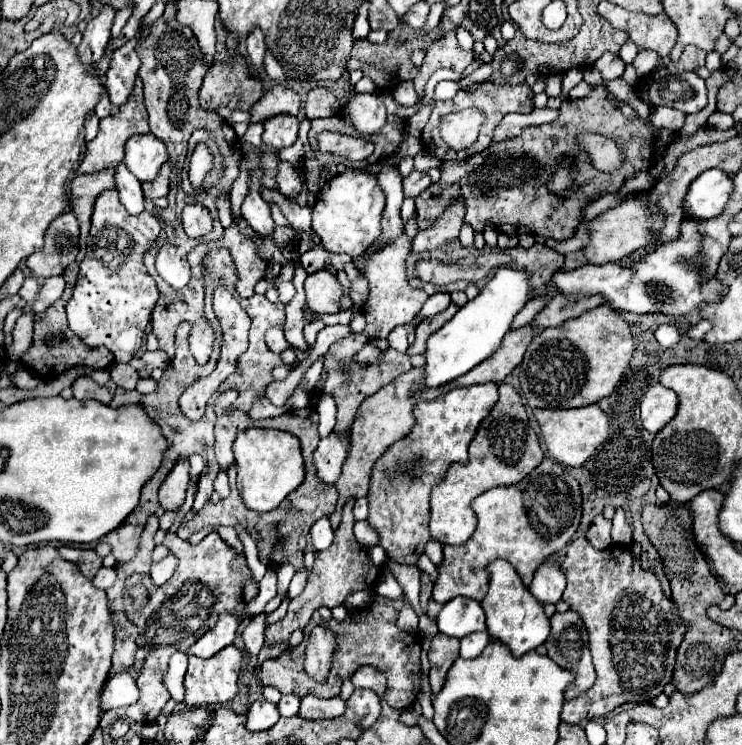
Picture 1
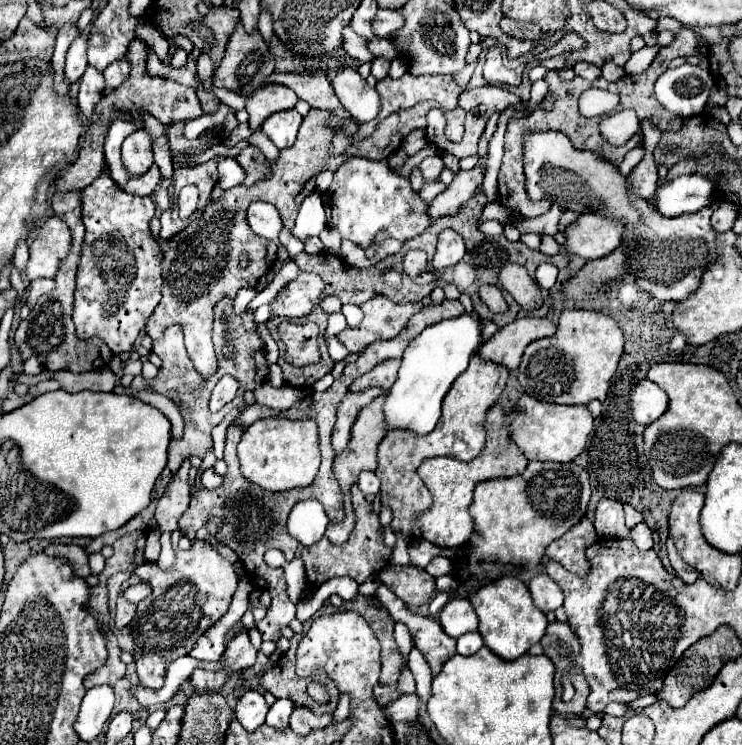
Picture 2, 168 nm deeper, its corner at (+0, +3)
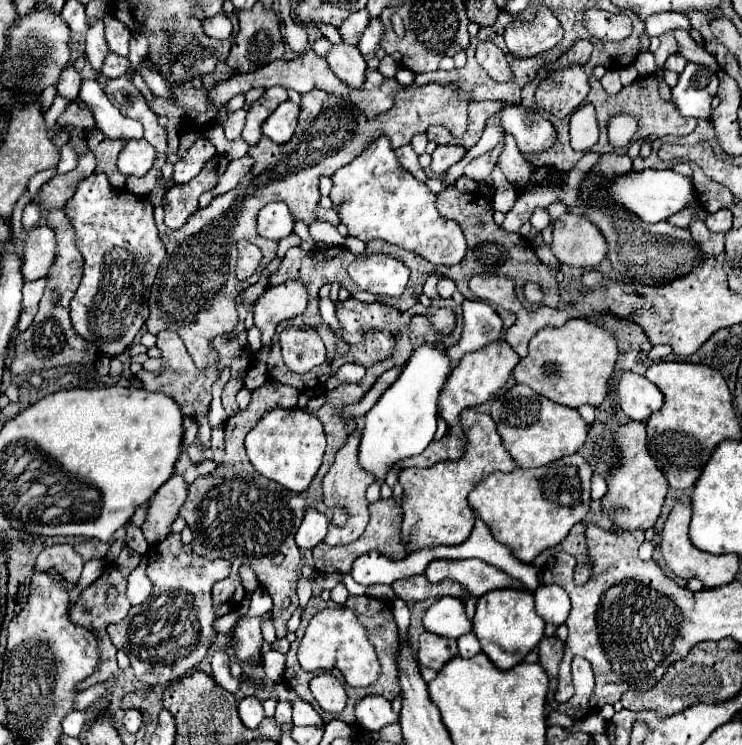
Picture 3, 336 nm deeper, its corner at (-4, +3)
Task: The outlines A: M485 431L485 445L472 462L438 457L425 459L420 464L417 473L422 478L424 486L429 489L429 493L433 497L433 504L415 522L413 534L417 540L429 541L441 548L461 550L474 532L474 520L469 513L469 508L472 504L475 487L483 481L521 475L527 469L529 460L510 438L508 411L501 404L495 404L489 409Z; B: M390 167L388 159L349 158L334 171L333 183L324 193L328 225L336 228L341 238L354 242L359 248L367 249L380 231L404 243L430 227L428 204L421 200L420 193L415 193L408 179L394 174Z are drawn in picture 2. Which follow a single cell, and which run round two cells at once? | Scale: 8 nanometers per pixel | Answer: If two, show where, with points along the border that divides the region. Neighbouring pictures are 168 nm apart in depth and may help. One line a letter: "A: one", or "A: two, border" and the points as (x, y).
A: one
B: one

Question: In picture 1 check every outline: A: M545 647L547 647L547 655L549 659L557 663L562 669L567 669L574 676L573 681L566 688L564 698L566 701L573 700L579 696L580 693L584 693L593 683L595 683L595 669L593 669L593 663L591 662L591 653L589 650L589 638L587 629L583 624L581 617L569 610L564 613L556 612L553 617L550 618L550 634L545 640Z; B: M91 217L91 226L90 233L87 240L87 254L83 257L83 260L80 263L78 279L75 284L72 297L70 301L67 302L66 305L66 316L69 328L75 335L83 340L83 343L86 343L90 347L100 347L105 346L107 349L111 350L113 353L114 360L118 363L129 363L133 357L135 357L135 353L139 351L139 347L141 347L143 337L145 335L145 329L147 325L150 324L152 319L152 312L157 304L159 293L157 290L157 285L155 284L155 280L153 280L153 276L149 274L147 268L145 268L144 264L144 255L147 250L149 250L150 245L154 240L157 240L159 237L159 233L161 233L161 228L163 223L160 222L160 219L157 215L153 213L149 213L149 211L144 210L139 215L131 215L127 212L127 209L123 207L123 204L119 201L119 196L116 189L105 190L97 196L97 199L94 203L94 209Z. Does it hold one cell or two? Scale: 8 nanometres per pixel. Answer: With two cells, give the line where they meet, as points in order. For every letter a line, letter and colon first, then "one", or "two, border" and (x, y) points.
A: one
B: one

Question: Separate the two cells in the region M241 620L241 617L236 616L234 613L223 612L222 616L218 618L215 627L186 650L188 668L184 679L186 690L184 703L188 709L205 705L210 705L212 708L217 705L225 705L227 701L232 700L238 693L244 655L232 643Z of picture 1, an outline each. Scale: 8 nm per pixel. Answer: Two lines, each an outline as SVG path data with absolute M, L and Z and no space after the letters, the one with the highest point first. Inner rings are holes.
M223 612L215 627L199 638L194 645L190 645L189 649L186 650L187 656L209 659L216 655L233 643L233 639L236 637L235 632L241 620L241 617L234 613Z
M234 644L225 647L209 659L188 656L188 668L184 679L186 707L193 709L210 705L213 708L217 705L225 705L227 701L232 700L238 693L243 661L243 652L237 649Z

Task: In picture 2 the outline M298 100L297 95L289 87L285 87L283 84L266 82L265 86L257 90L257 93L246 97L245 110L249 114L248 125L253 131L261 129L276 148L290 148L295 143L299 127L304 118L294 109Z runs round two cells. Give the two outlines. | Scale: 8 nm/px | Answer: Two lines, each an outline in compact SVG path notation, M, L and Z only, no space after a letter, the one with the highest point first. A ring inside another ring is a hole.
M266 82L257 93L246 97L245 110L249 114L248 125L253 131L260 129L263 121L271 114L294 109L298 100L297 95L289 87Z
M295 109L274 112L263 121L260 129L276 148L290 148L295 143L303 118Z

